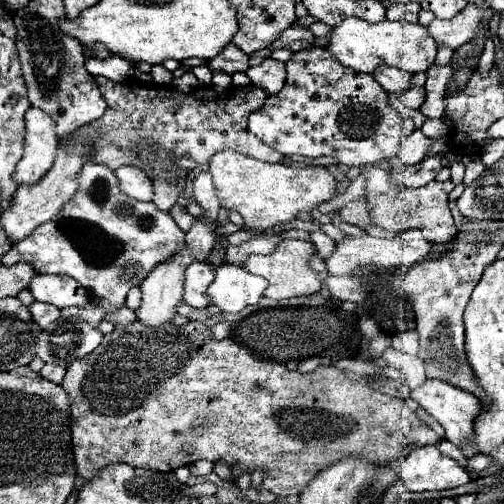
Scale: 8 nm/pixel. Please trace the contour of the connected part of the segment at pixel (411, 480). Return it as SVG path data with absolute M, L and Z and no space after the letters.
M435 445L415 447L401 461L401 483L409 491L441 491L469 483L467 471Z

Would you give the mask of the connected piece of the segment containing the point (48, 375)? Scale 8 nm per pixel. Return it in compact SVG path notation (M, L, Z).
M45 365L43 369L41 369L41 373L39 373L41 377L45 377L47 381L53 381L53 383L61 383L63 381L63 375L65 375L65 367L61 367L61 365Z

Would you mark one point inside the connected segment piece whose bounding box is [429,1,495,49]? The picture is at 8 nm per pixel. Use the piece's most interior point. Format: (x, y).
(454, 32)

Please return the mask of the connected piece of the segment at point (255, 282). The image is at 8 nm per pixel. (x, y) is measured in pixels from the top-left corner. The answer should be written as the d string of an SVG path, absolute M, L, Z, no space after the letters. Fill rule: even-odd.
M219 265L217 279L209 285L207 293L211 303L217 305L223 313L239 313L247 305L259 303L267 289L267 281L249 273L243 267Z

